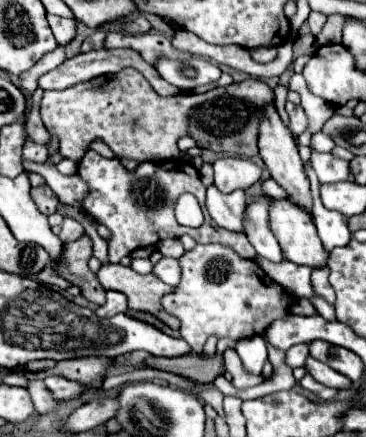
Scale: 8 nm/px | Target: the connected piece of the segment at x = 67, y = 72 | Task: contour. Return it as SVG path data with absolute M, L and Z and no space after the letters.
M118 48L118 50L90 50L90 52L86 52L86 54L80 52L78 56L72 56L72 58L68 58L68 60L64 60L64 62L62 62L60 66L56 66L54 70L42 74L42 76L40 76L40 88L46 88L46 90L50 90L50 88L56 88L56 90L60 90L60 88L70 88L70 86L74 86L74 84L78 84L78 82L92 80L92 78L96 78L96 76L116 74L116 72L128 68L128 66L136 68L138 72L142 72L142 76L144 76L144 78L150 82L150 86L156 90L156 94L174 96L174 94L180 92L180 90L176 90L176 88L170 88L170 84L164 82L164 80L158 76L158 72L152 68L152 64L144 62L138 52L134 52L134 50L124 50L124 48Z

